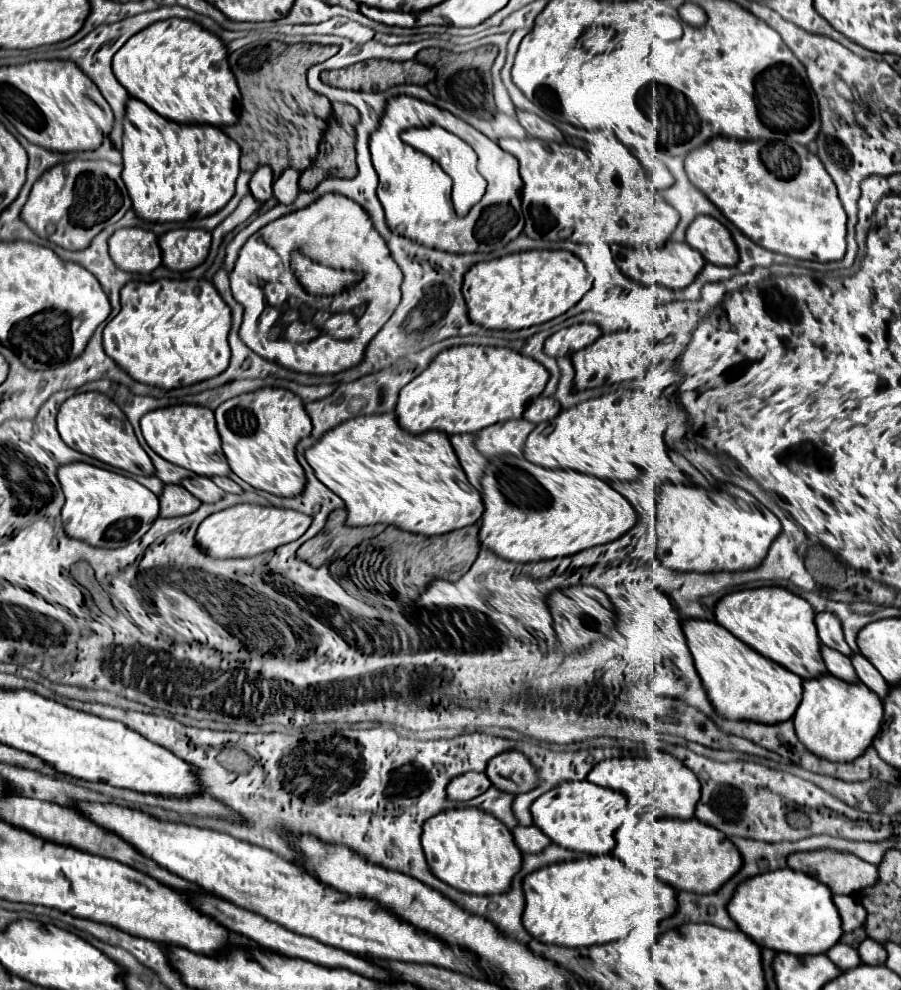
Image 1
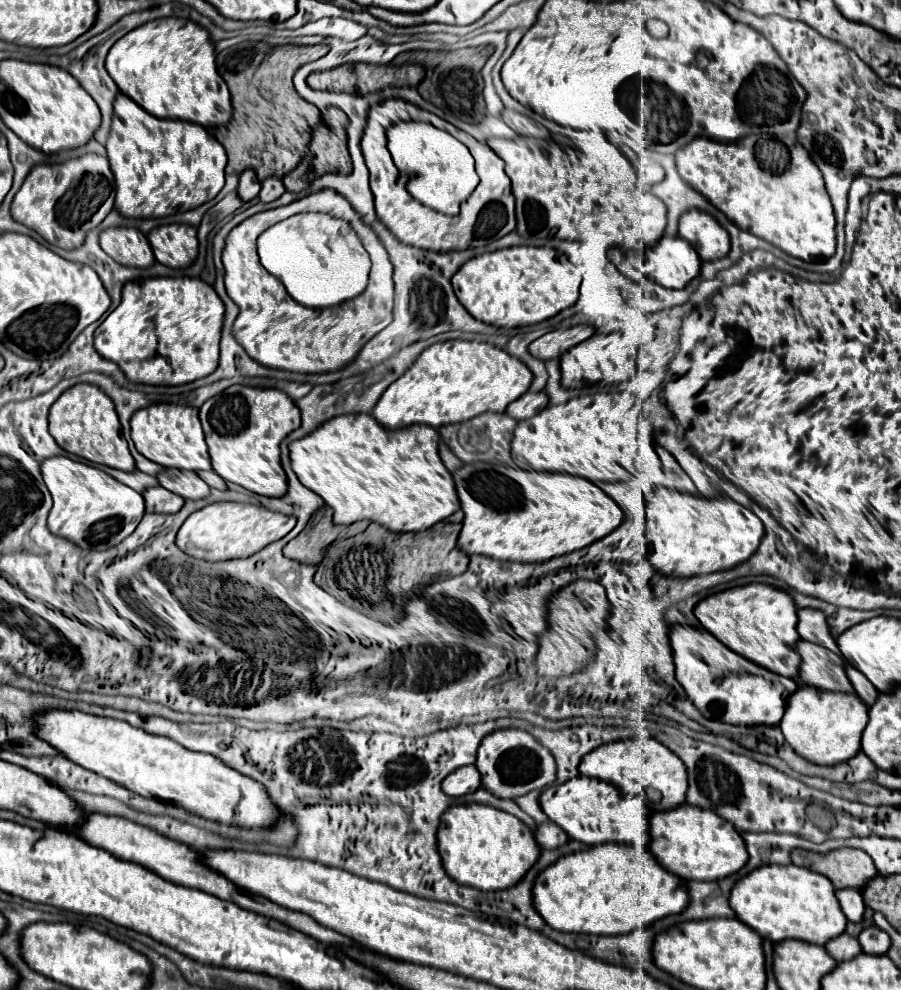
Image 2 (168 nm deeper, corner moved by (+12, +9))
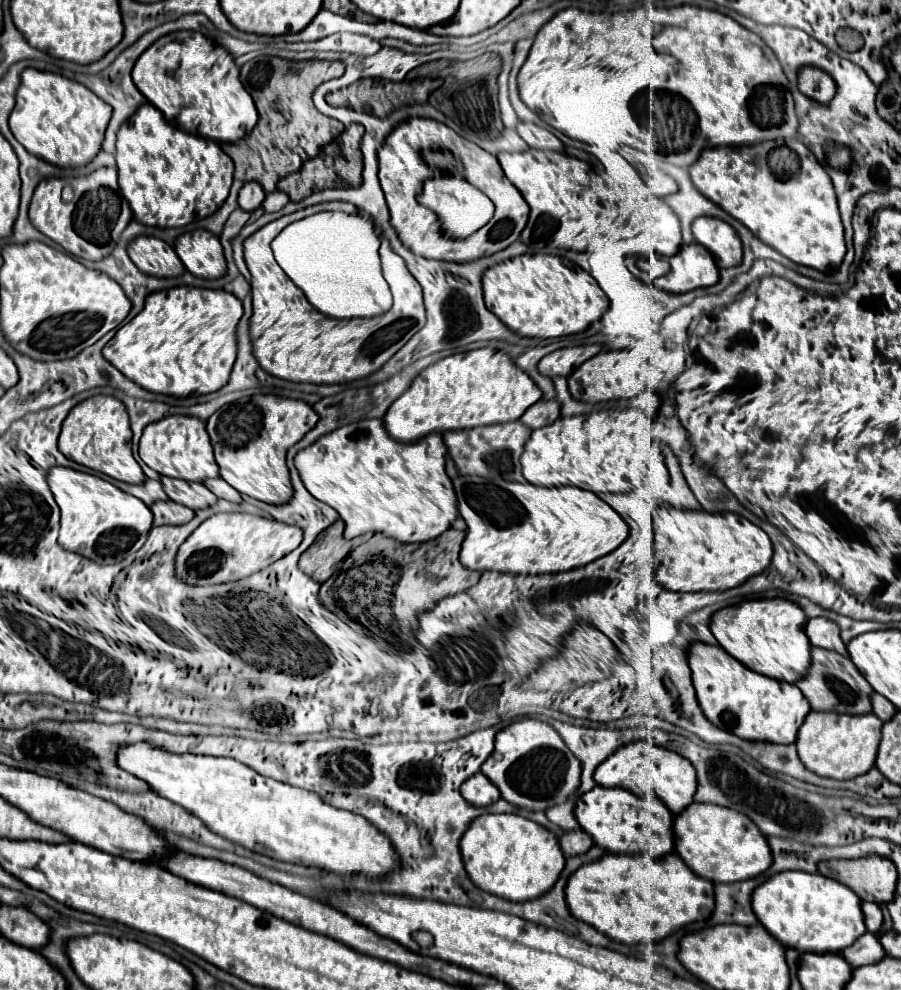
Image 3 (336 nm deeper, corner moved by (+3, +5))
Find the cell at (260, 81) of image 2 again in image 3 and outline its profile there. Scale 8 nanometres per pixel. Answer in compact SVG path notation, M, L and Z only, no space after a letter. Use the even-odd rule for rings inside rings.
M255 57L241 67L241 81L253 97L259 121L251 133L235 143L219 143L235 163L235 179L257 181L265 191L275 191L277 183L301 169L301 165L321 153L333 141L343 123L319 113L311 103L311 93L317 83L343 75L343 61L287 61L277 57Z

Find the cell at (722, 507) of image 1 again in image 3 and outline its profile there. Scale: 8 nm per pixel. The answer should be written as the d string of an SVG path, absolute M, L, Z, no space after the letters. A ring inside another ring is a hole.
M661 505L653 511L655 533L655 575L669 591L723 591L745 583L749 577L761 573L771 561L769 535L737 513L707 513Z

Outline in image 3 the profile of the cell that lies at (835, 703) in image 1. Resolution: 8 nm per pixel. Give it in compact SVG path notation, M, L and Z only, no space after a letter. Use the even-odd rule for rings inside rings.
M809 711L803 725L797 731L797 751L809 771L831 777L831 779L851 779L871 769L875 763L877 747L881 741L883 721L875 713L865 715L837 715L825 711Z

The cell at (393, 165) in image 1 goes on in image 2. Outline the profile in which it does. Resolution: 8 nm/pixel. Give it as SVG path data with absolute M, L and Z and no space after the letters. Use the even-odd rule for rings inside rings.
M388 99L376 107L370 109L368 115L368 125L362 135L362 153L366 159L366 167L370 171L370 189L374 193L374 205L376 205L376 215L378 219L394 233L398 241L404 245L444 253L444 251L462 251L462 249L474 249L474 247L484 247L504 235L508 235L516 227L516 217L514 217L514 195L510 191L510 179L504 173L504 161L484 143L476 141L462 129L454 127L452 123L436 117L434 113L428 113L424 109L418 109L410 103L404 103L400 99ZM398 121L422 121L422 123L432 123L438 129L448 131L454 135L460 143L464 143L474 161L476 161L476 173L480 177L478 187L474 193L462 203L462 211L458 217L446 217L434 209L424 207L418 203L408 191L404 189L404 179L400 177L400 171L396 171L396 165L392 163L392 155L386 147L386 129L392 123Z

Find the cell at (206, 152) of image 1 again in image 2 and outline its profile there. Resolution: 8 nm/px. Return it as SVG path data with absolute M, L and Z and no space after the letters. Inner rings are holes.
M122 93L114 101L106 151L116 179L116 209L124 217L150 219L190 211L214 199L224 187L226 151L204 127L158 119Z

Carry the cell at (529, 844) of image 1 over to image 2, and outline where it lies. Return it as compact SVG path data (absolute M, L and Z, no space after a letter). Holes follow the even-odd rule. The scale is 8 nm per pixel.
M540 823L534 835L536 835L536 841L542 849L556 849L556 847L570 841L570 837L554 823Z

